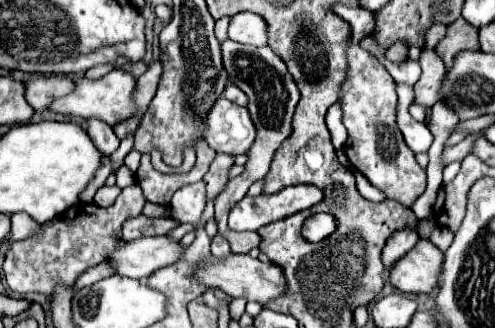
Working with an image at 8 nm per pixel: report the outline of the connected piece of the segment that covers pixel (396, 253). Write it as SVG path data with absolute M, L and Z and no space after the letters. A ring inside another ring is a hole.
M399 231L395 233L395 237L391 237L383 249L383 265L385 265L385 279L391 271L391 267L403 257L407 255L419 241L419 235L415 231Z

